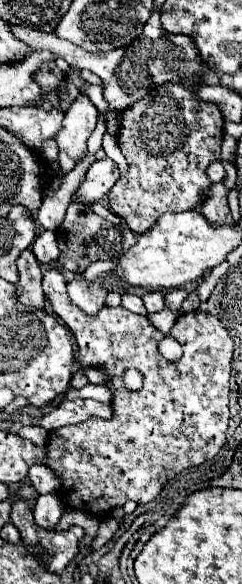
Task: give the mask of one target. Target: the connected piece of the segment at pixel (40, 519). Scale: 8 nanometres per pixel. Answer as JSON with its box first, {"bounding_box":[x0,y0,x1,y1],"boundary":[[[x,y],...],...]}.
{"bounding_box":[34,494,64,530],"boundary":[[[52,494],[38,496],[38,502],[34,506],[34,520],[38,526],[52,530],[58,524],[62,512],[64,512],[64,506],[60,506],[58,496],[52,496]]]}

